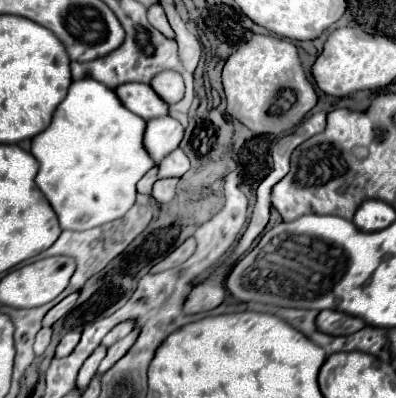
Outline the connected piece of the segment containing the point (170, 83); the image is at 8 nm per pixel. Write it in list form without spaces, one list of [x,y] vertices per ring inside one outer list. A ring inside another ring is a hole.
[[[174,70],[160,72],[158,76],[154,76],[154,80],[150,82],[150,86],[168,104],[176,104],[184,96],[184,78],[182,78],[180,72],[174,72]]]

